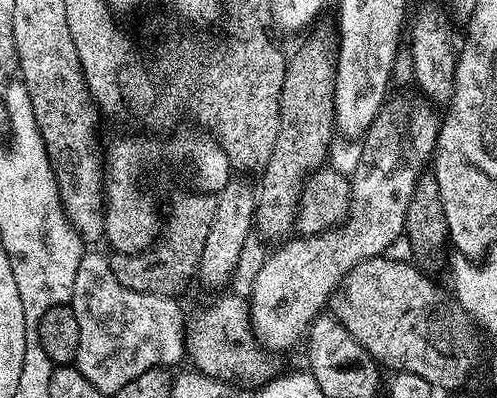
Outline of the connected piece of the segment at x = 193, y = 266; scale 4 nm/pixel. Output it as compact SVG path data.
M185 198L185 201L178 202L177 209L173 213L172 221L169 222L168 234L165 234L165 241L160 249L143 251L139 254L118 254L114 253L109 258L111 272L115 272L115 280L123 284L131 292L143 292L144 294L164 294L166 296L180 295L180 290L189 282L189 277L198 273L203 256L203 244L207 244L207 231L211 229L211 220L215 216L213 202L207 198Z

